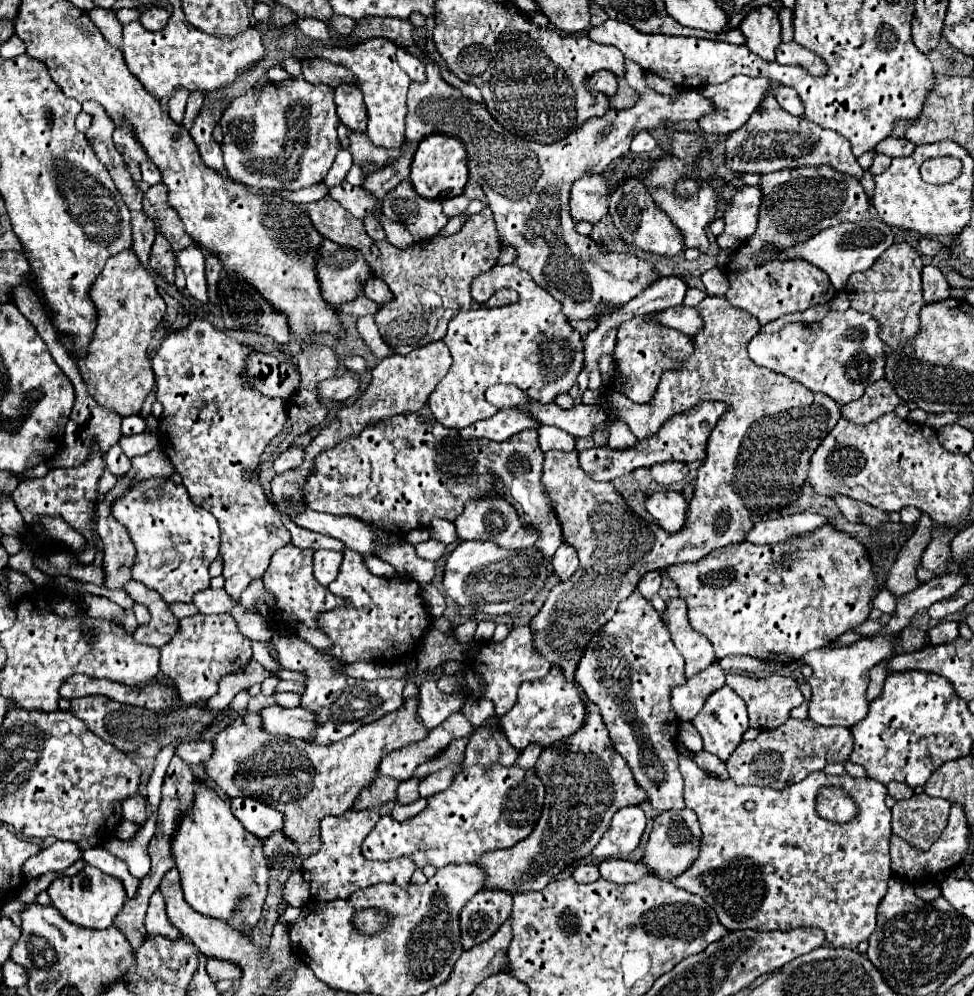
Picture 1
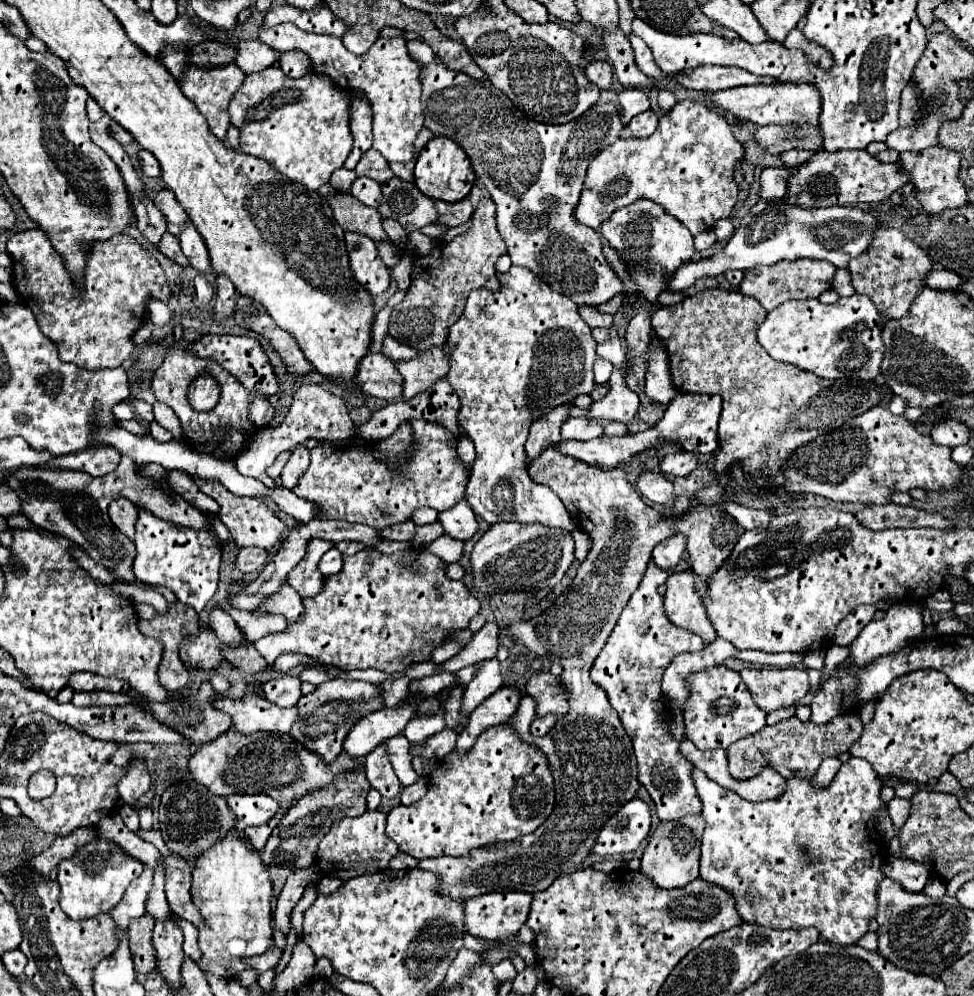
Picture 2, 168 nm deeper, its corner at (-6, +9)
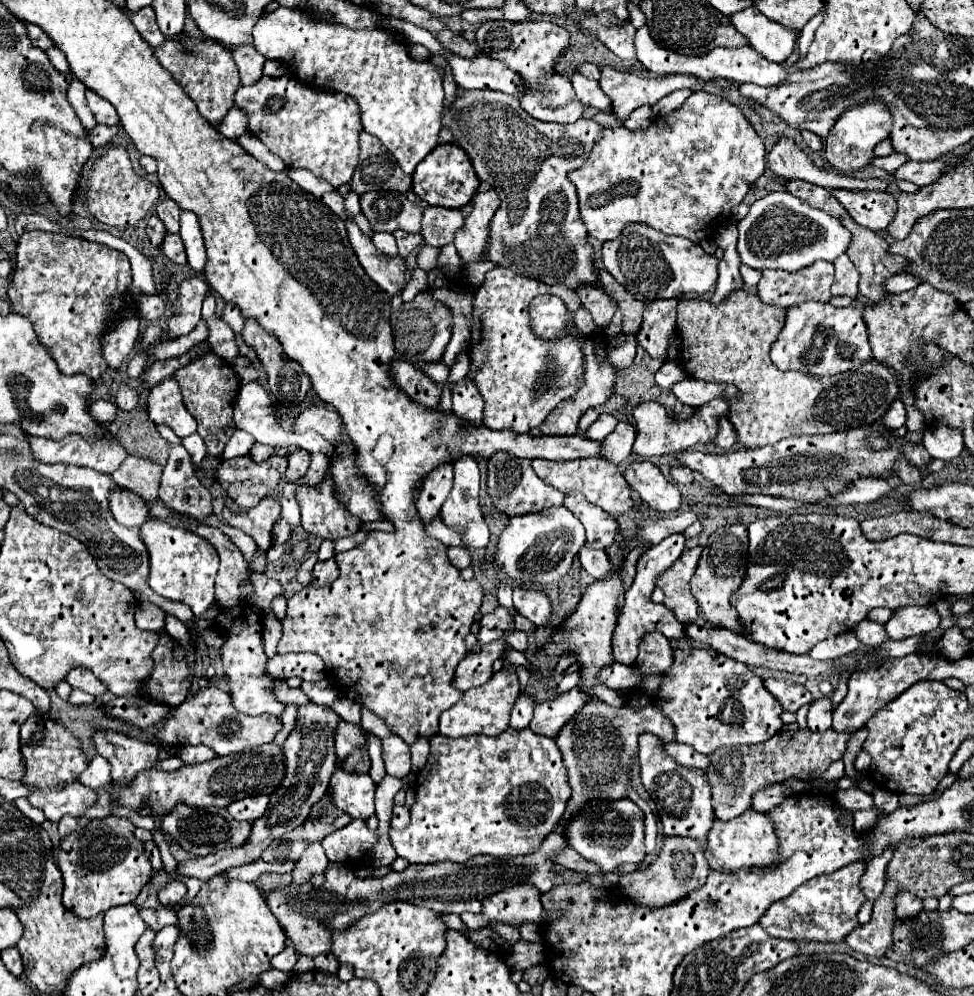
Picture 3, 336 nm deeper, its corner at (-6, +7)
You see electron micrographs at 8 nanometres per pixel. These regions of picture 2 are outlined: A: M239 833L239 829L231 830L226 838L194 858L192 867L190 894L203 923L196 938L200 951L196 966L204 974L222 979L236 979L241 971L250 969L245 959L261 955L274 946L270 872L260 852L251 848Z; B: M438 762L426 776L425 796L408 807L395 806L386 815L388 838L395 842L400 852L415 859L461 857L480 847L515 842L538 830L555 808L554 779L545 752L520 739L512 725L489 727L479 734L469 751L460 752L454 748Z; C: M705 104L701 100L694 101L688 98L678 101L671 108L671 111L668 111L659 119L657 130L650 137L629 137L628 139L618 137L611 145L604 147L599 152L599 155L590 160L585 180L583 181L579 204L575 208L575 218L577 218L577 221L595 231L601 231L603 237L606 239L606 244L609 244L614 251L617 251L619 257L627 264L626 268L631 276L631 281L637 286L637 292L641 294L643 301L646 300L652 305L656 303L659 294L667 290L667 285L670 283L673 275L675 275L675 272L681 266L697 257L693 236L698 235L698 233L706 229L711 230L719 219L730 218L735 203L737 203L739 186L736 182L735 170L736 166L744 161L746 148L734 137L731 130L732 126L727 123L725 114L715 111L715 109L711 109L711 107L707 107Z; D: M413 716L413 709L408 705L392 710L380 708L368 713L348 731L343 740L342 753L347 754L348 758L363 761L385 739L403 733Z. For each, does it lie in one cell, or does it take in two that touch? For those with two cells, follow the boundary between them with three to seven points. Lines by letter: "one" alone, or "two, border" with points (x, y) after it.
A: one
B: one
C: two, border (600, 230), (601, 224), (618, 208), (635, 200), (647, 198), (676, 218), (693, 235)
D: one

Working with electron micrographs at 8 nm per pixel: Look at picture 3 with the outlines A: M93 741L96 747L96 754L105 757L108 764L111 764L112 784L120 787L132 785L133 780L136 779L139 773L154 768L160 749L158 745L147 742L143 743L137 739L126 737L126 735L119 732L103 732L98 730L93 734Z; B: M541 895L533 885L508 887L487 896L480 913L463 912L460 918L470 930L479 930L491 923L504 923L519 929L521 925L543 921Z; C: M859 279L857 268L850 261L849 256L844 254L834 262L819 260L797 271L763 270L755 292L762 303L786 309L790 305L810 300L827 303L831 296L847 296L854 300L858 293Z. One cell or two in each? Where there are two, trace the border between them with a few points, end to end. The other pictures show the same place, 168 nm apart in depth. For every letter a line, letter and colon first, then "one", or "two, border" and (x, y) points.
A: one
B: one
C: two, border (833, 262), (833, 279), (829, 287), (832, 295)

